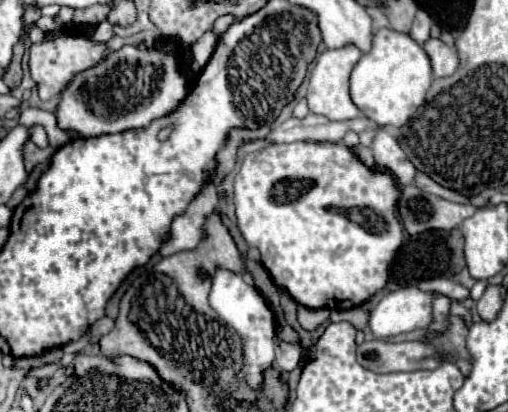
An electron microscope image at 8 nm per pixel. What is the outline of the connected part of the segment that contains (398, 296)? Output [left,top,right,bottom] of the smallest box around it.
[369,286,439,338]

